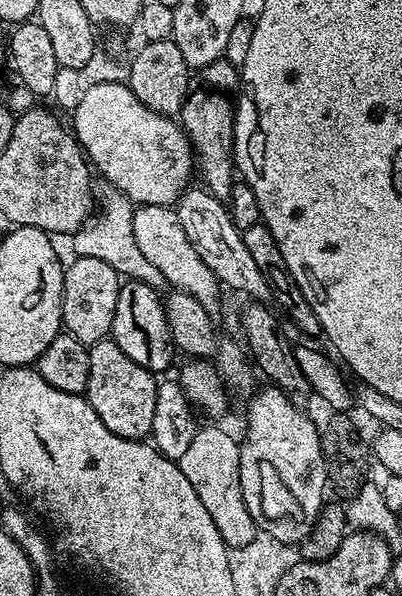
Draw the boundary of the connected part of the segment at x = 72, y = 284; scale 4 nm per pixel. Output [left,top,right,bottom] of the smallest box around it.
[60,257,122,342]

